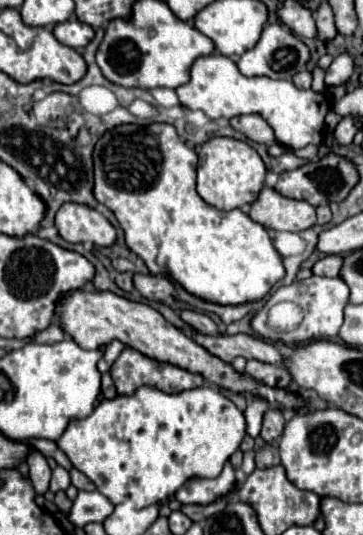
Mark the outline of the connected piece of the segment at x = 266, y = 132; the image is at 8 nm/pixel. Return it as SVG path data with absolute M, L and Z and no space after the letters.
M242 115L230 119L230 125L256 143L274 143L274 129L260 115Z

